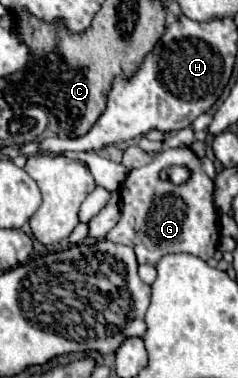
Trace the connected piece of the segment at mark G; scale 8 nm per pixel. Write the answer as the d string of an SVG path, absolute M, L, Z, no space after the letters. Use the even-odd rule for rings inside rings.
M176 147L160 153L152 163L132 169L126 177L126 181L120 187L120 197L122 197L122 243L130 243L134 251L142 247L142 259L138 259L138 265L156 265L164 255L170 253L190 253L194 257L200 257L202 261L208 261L214 257L216 245L218 245L218 211L214 205L214 181L204 173L200 159L190 147ZM166 167L186 167L190 171L190 179L174 185L170 179L160 177L160 173Z

